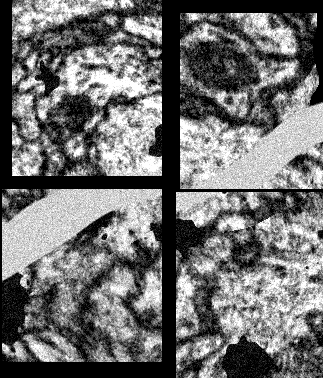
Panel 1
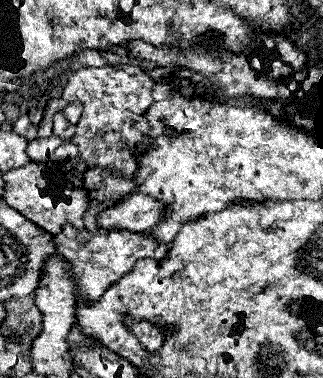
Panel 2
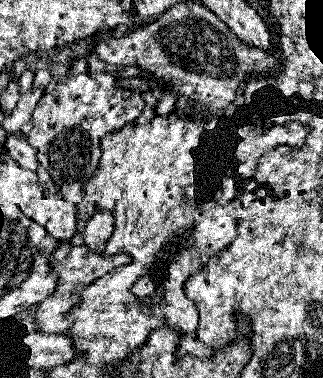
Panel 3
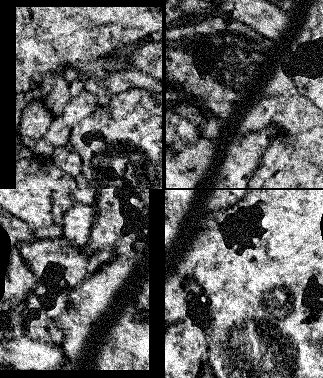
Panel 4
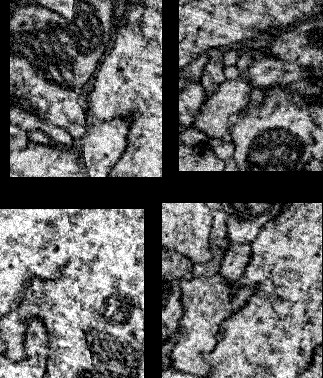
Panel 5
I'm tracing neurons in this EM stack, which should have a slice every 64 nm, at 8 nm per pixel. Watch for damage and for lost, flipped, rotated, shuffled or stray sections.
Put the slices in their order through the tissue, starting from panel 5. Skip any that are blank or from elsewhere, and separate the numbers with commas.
5, 4, 3, 1, 2

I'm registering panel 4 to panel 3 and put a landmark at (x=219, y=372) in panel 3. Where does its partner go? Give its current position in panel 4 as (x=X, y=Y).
(x=184, y=356)

